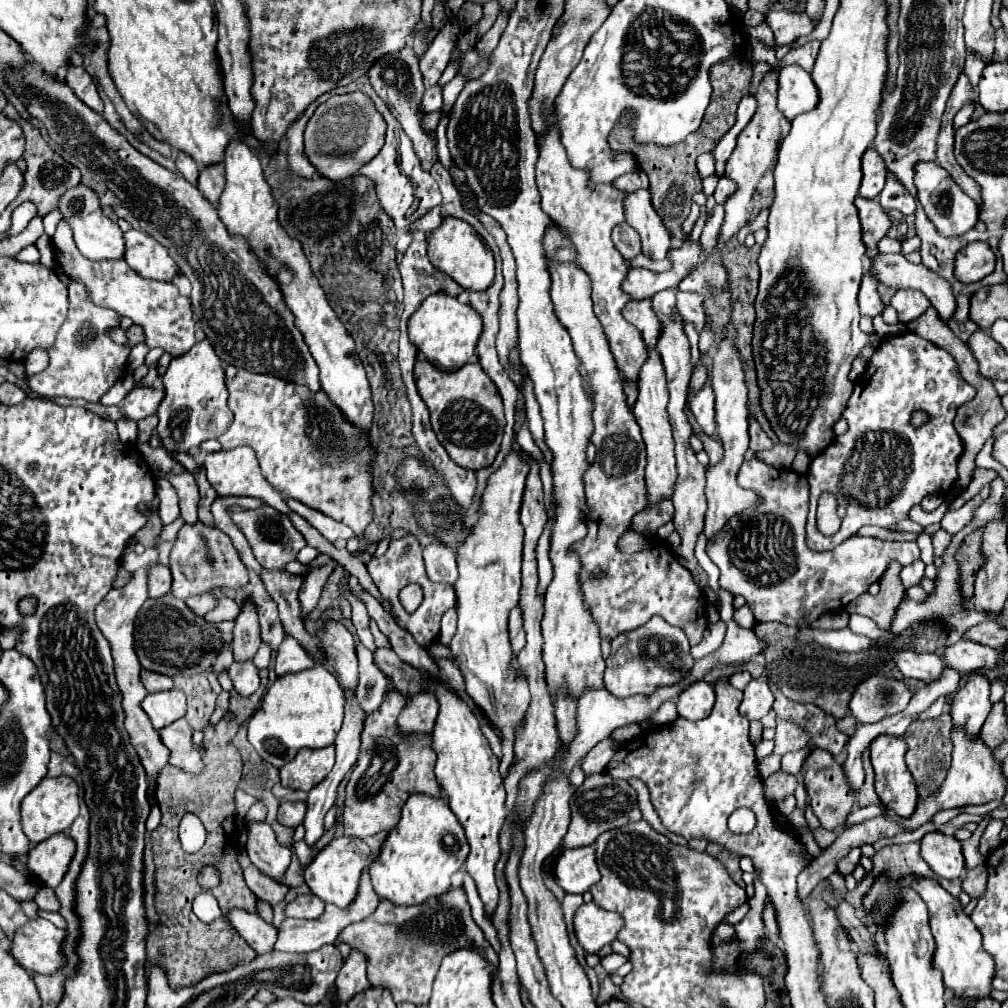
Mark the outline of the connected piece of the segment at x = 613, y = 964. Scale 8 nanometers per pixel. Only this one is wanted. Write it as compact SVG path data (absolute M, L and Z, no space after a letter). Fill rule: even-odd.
M613 952L613 954L609 954L609 956L605 956L605 958L601 958L601 964L603 964L603 968L611 974L613 970L617 970L619 966L623 966L627 962L627 956L623 956L623 954L617 954L617 952Z

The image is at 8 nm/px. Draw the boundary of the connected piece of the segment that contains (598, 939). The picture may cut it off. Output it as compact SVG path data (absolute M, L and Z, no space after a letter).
M595 902L581 904L573 918L575 936L585 952L597 954L601 946L611 944L621 928L621 916L617 912L607 912Z

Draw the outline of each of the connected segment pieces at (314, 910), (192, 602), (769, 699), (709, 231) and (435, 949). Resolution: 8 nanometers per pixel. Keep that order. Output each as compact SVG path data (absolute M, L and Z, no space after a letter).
M303 894L287 904L285 914L291 918L317 918L323 914L323 908L325 902L321 898L317 898L315 894Z
M201 594L201 596L193 596L187 598L185 604L199 616L205 616L207 612L211 612L217 606L217 598L213 594Z
M751 680L745 688L739 714L747 720L761 720L773 706L773 692L765 680Z
M715 204L705 228L703 228L703 234L701 234L701 246L703 246L703 254L701 254L701 262L709 256L709 250L713 248L713 240L717 238L717 232L721 228L721 222L723 222L723 206L721 204Z
M451 888L441 898L431 898L421 906L393 906L383 900L377 908L381 930L375 930L375 942L383 940L383 960L375 960L375 944L363 944L367 960L367 978L373 986L391 990L395 1002L413 1002L415 1006L427 1004L431 998L431 984L435 980L441 958L457 948L475 948L479 952L493 950L475 924L469 912L463 888Z

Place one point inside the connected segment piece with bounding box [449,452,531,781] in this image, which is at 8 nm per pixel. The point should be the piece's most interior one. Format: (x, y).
(489, 561)

